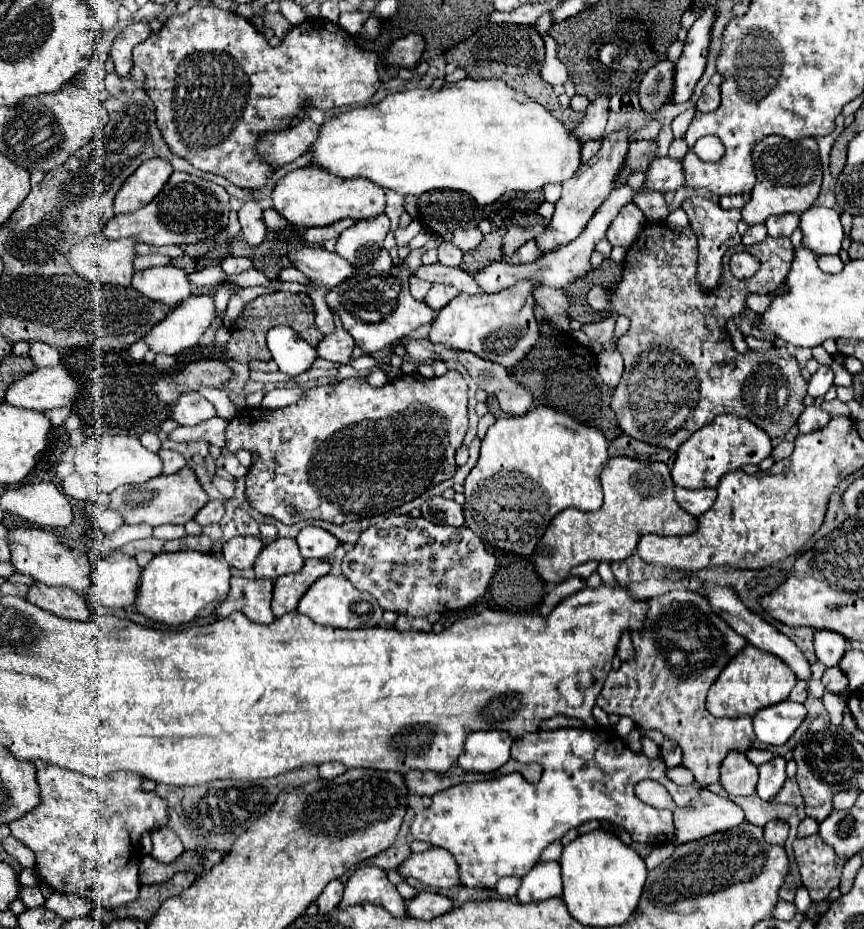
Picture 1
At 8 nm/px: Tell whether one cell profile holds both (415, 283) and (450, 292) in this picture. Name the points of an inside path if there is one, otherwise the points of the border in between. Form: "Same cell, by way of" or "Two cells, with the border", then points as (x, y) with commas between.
Two cells, with the border (424, 301), (427, 292), (429, 292), (429, 290), (432, 288), (432, 284)

